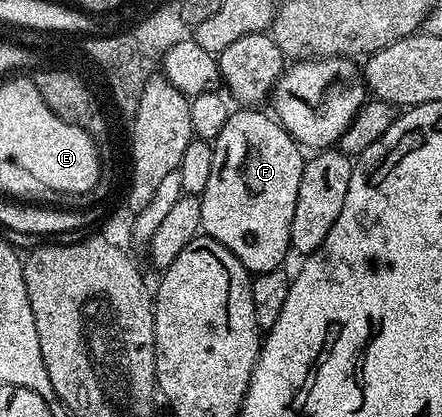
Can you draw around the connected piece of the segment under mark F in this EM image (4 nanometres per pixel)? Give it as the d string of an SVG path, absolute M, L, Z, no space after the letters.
M234 109L231 110L228 121L224 121L224 129L212 140L214 152L212 153L212 174L208 176L208 185L202 190L202 231L210 235L220 245L227 247L235 257L237 257L246 270L251 273L261 273L263 271L276 271L283 266L286 254L291 254L290 245L290 226L292 225L292 213L296 213L296 193L300 193L300 177L302 176L302 164L304 162L303 148L300 144L285 130L278 119L265 115L262 109Z

